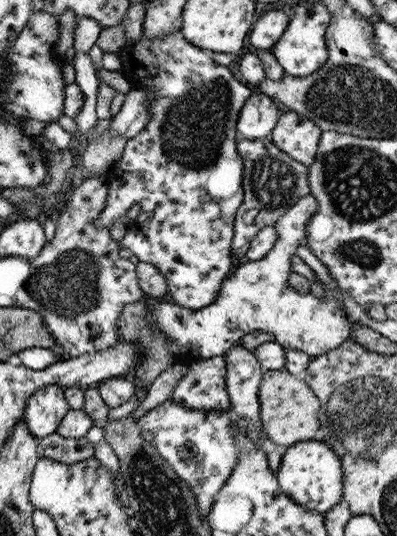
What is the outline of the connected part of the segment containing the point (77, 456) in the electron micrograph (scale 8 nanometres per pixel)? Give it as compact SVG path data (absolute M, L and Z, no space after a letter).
M55 432L39 440L37 456L73 464L94 456L94 446L95 444L89 442L87 437L67 439Z

